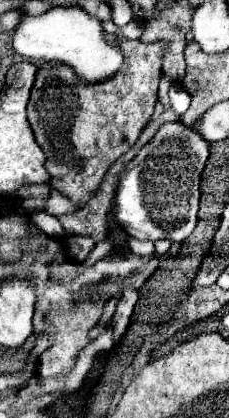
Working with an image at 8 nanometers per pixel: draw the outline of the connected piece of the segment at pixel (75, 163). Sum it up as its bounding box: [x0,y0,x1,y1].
[27,35,165,207]

